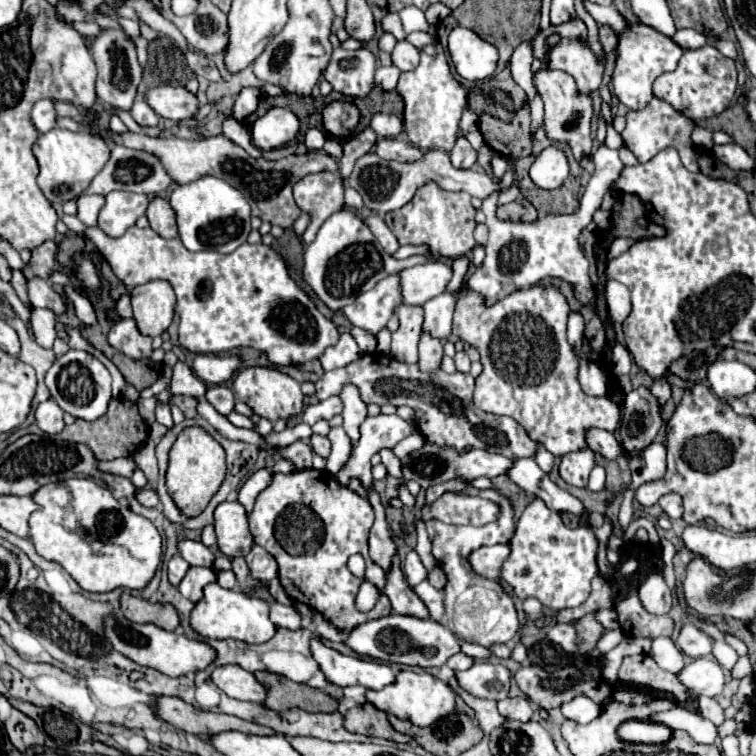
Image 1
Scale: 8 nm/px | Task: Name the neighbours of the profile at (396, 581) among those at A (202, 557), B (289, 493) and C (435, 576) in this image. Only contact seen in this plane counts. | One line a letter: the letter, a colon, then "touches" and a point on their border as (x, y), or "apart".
A: apart
B: touches (389, 601)
C: apart

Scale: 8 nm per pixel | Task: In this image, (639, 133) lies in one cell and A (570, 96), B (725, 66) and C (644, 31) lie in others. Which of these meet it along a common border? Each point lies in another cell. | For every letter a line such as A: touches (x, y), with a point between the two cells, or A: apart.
A: apart
B: touches (674, 107)
C: touches (642, 108)

